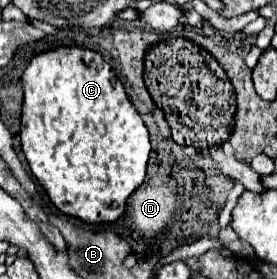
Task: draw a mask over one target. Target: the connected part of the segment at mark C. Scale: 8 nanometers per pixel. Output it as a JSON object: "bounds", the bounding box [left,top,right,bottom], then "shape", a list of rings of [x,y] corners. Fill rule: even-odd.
{"bounds":[21,47,149,225],"shape":[[[59,47],[47,53],[41,53],[37,57],[33,57],[23,73],[23,91],[25,91],[25,101],[23,101],[23,117],[21,117],[21,149],[25,153],[25,159],[29,163],[31,173],[37,177],[37,181],[43,185],[49,201],[63,213],[69,217],[77,217],[83,223],[89,225],[97,225],[97,223],[113,223],[119,217],[125,215],[125,207],[127,207],[127,199],[131,197],[131,193],[145,181],[145,167],[147,167],[147,159],[149,159],[149,133],[147,127],[143,123],[143,119],[139,117],[137,109],[133,107],[133,103],[129,101],[121,81],[115,77],[115,71],[111,69],[109,63],[103,61],[101,55],[89,51],[89,49],[79,49],[79,47]]]}

